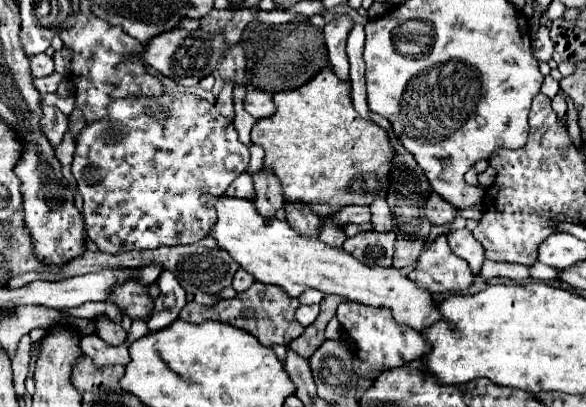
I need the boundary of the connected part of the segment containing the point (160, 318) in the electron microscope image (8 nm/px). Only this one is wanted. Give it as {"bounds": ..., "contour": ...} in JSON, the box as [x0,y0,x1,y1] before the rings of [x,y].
{"bounds":[148,271,186,331],"contour":[[[162,271],[156,283],[160,287],[160,295],[156,297],[152,317],[148,319],[150,331],[160,331],[168,327],[172,321],[178,319],[180,309],[186,305],[186,293],[170,271]]]}

